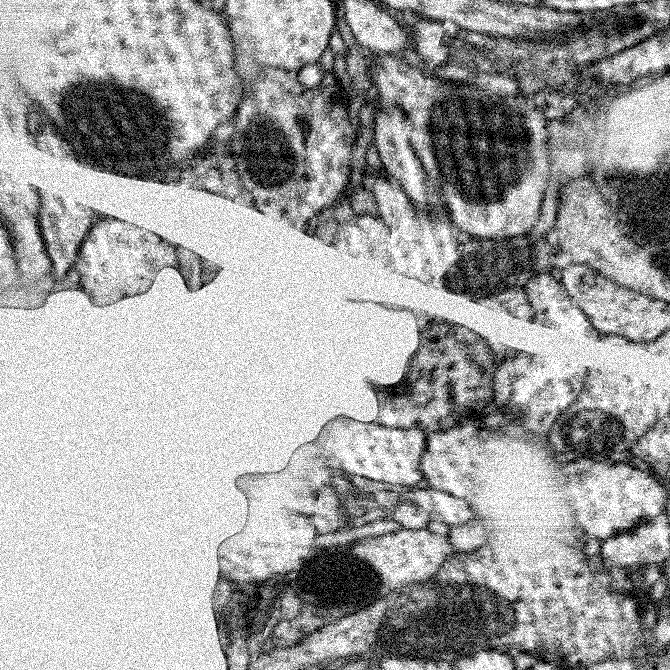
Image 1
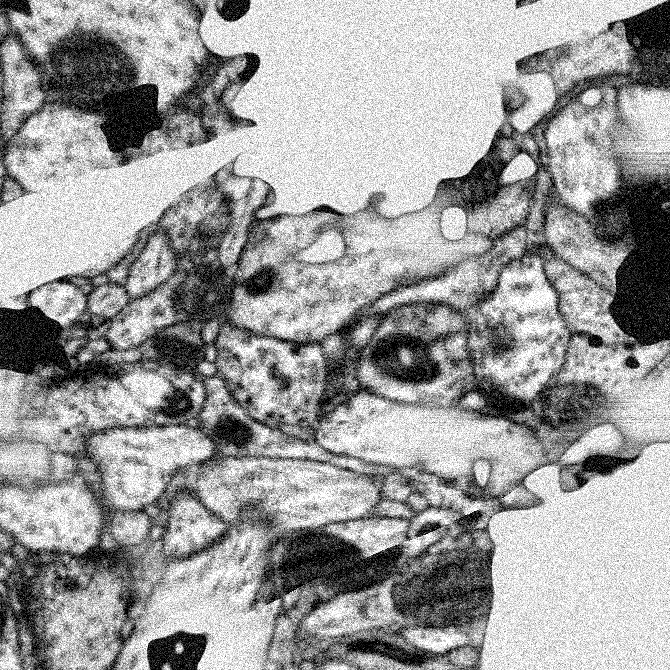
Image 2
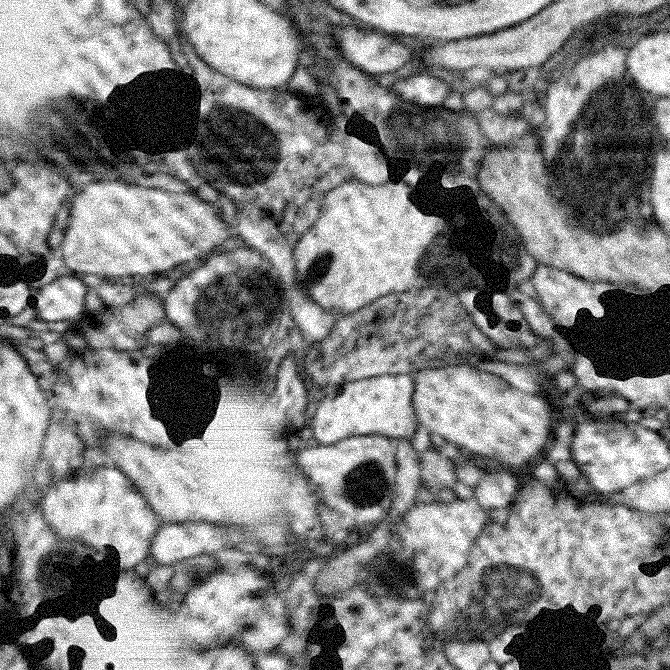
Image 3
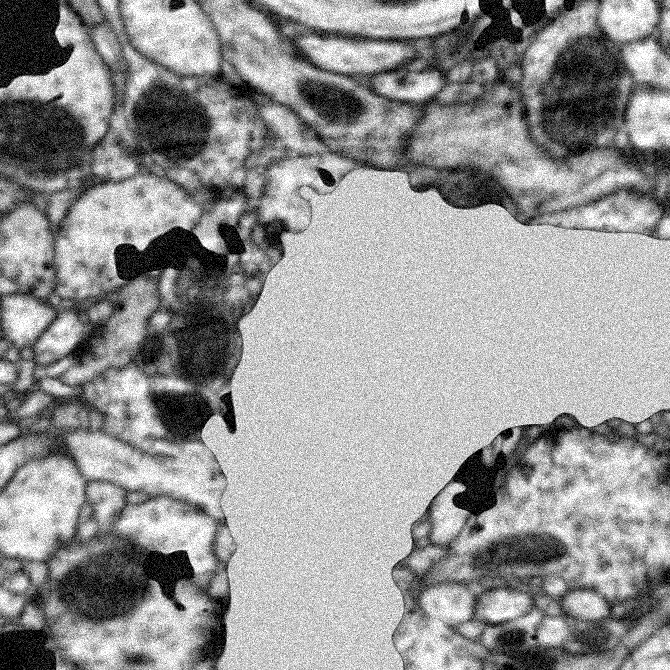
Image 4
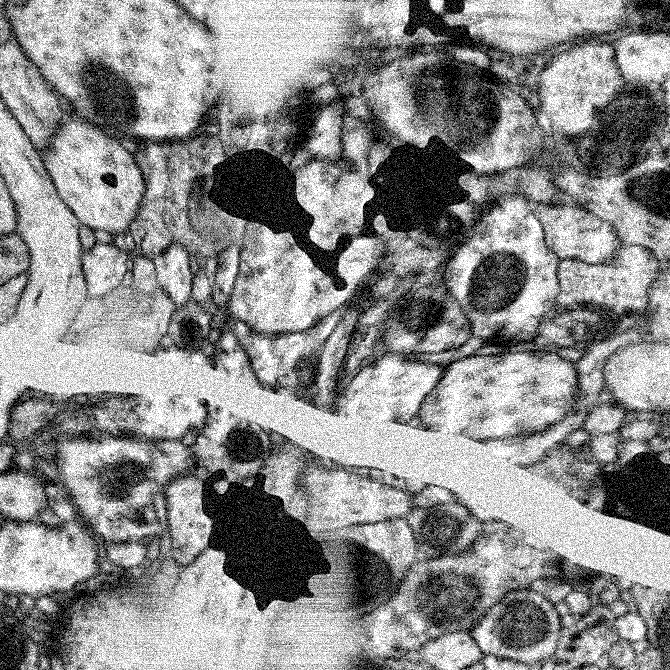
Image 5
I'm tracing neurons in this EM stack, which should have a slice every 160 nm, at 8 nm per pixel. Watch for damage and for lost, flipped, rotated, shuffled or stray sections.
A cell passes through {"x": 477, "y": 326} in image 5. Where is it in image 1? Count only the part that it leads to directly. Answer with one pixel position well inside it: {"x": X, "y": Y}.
{"x": 548, "y": 374}

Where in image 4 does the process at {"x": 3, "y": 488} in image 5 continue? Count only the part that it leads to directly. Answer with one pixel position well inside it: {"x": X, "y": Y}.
{"x": 109, "y": 501}

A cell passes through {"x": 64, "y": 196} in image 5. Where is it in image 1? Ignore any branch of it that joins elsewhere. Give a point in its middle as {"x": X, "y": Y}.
{"x": 125, "y": 270}

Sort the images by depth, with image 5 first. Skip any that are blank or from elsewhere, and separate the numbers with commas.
5, 2, 1, 3, 4

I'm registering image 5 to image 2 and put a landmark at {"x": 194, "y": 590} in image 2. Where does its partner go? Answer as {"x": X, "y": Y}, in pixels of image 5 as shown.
{"x": 211, "y": 598}

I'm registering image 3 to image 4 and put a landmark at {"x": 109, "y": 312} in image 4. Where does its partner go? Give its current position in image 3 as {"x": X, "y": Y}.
{"x": 119, "y": 297}

